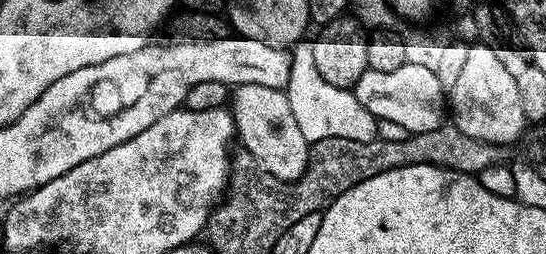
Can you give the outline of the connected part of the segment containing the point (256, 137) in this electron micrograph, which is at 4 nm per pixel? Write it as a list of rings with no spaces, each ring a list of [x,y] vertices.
[[[261,84],[234,87],[233,101],[229,109],[235,115],[235,133],[238,141],[240,143],[243,141],[242,149],[251,154],[255,163],[265,172],[272,174],[279,182],[295,182],[306,172],[309,143],[297,128],[296,117],[293,116],[289,100],[280,87]]]

